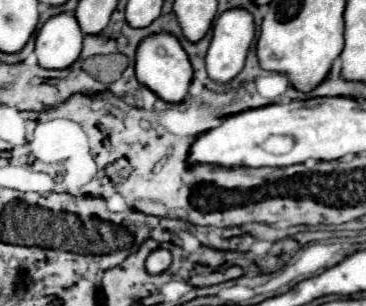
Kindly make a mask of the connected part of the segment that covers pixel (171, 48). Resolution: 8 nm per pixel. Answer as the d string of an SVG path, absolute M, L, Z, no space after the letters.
M158 34L158 36L150 36L146 40L142 40L142 44L138 46L136 52L136 76L140 80L140 84L144 84L146 88L150 88L160 100L164 102L172 102L172 104L180 104L186 100L188 96L188 86L192 82L192 64L186 56L186 52L182 50L180 42L172 36L172 34Z

